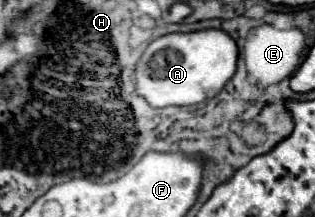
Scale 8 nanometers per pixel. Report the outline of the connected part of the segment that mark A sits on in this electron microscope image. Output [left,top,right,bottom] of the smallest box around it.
[135,29,237,107]

